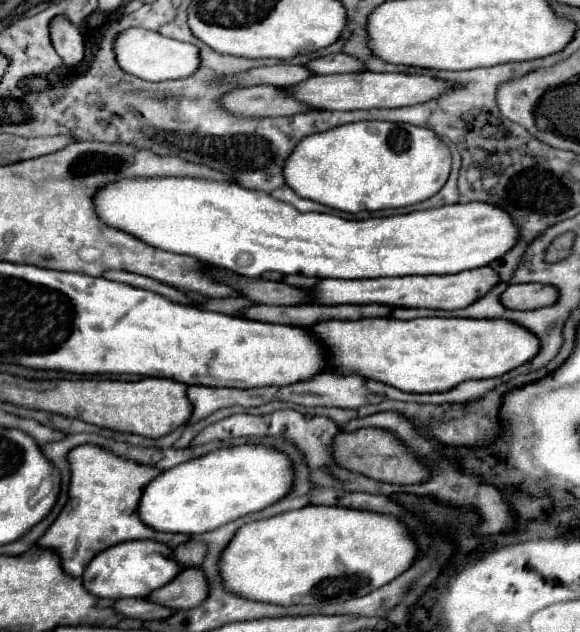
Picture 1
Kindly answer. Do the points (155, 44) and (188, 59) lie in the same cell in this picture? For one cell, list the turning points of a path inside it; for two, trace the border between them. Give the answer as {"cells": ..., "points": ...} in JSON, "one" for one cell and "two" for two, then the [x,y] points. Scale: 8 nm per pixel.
{"cells":"one","points":[[171,59]]}

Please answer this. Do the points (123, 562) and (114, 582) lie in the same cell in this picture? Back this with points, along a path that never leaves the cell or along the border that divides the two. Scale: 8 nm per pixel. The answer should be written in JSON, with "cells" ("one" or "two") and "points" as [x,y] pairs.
{"cells":"one","points":[[128,572]]}

